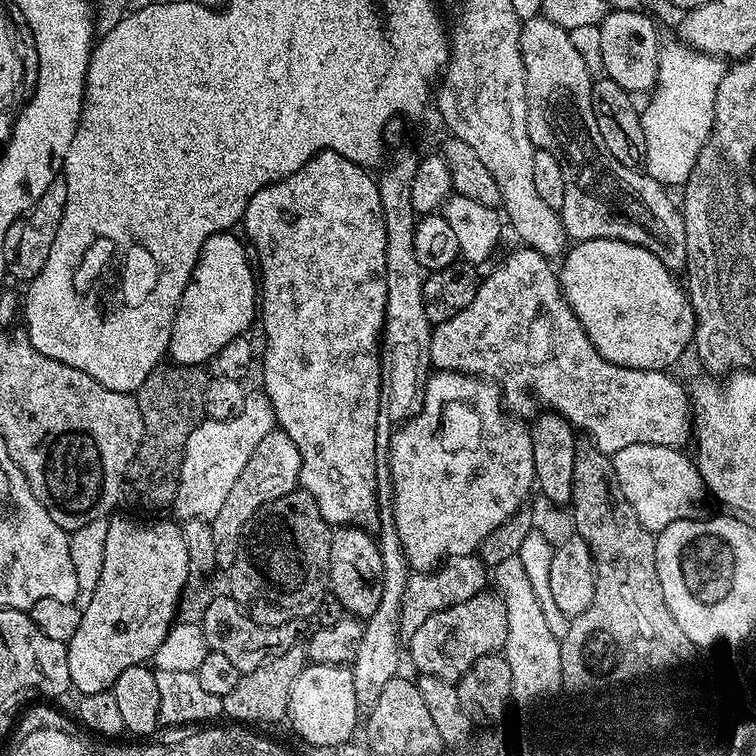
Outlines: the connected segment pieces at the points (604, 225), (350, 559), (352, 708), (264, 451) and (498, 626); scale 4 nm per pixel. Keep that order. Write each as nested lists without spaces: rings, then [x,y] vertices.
[[[544,15],[526,20],[520,26],[520,48],[524,51],[526,70],[526,126],[530,130],[530,142],[542,152],[554,154],[558,166],[562,166],[562,182],[566,182],[566,194],[562,194],[559,208],[560,221],[569,241],[610,238],[642,246],[650,250],[673,274],[684,272],[686,262],[686,238],[684,237],[684,214],[668,197],[669,189],[653,176],[639,168],[622,166],[618,158],[604,149],[602,134],[598,134],[598,122],[590,102],[593,73],[588,71],[582,55],[574,48],[569,31],[550,22]]]
[[[340,526],[333,531],[328,582],[331,595],[342,602],[347,615],[367,618],[378,610],[378,602],[382,600],[382,554],[371,531],[351,526]]]
[[[309,663],[298,674],[294,682],[294,690],[290,690],[290,706],[286,717],[287,723],[292,723],[292,728],[305,740],[305,745],[313,748],[325,748],[326,746],[338,746],[351,741],[357,734],[356,719],[360,716],[361,709],[354,698],[354,674],[351,667],[330,664]]]
[[[273,430],[266,434],[266,438],[262,438],[262,442],[258,442],[254,454],[250,454],[250,462],[246,462],[242,474],[238,474],[234,486],[230,486],[230,495],[226,497],[222,510],[218,510],[218,514],[210,522],[214,530],[214,558],[217,569],[227,570],[234,566],[240,542],[244,539],[254,513],[262,506],[297,491],[301,466],[302,458],[298,454],[298,446],[294,446],[294,438],[290,438],[290,434]]]
[[[485,590],[466,602],[452,604],[448,608],[433,610],[430,618],[414,630],[406,644],[406,652],[412,655],[417,673],[443,680],[457,681],[478,662],[478,658],[499,653],[506,642],[506,606],[503,596]]]

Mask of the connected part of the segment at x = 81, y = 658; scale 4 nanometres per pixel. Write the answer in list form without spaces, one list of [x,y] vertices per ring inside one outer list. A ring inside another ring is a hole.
[[[113,515],[108,520],[108,533],[106,534],[106,554],[102,565],[102,578],[98,578],[98,586],[87,597],[88,605],[83,605],[80,621],[78,622],[78,630],[74,630],[74,634],[66,641],[68,646],[68,665],[70,666],[70,678],[72,679],[72,688],[79,693],[80,696],[86,694],[98,694],[99,692],[109,691],[112,683],[118,678],[118,674],[122,674],[122,670],[126,670],[135,664],[143,664],[151,661],[156,655],[158,646],[162,646],[162,642],[166,638],[166,634],[172,629],[174,621],[177,619],[176,607],[180,604],[180,595],[184,592],[184,587],[188,584],[188,576],[190,577],[190,569],[188,567],[188,555],[186,554],[186,542],[182,538],[182,527],[175,519],[160,520],[164,518],[144,518],[148,520],[131,520],[128,516]]]

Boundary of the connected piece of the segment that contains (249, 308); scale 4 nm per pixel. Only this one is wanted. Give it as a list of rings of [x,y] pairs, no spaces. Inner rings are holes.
[[[229,230],[206,238],[174,318],[168,347],[171,363],[207,365],[230,338],[245,335],[257,319],[258,276],[245,241],[236,234]]]

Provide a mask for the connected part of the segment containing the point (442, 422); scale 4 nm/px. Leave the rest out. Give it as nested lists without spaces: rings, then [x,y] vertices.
[[[443,370],[433,371],[429,375],[420,412],[400,425],[390,442],[390,474],[392,475],[392,495],[394,497],[392,517],[394,518],[394,527],[398,530],[398,538],[402,542],[404,556],[408,559],[409,569],[416,571],[417,568],[418,571],[424,572],[427,568],[433,567],[432,569],[435,569],[437,567],[436,560],[441,559],[440,561],[443,561],[453,554],[473,555],[479,549],[480,543],[486,538],[486,534],[490,534],[490,530],[502,526],[514,513],[525,507],[527,500],[524,499],[531,492],[534,492],[536,475],[534,474],[532,433],[529,425],[527,423],[523,424],[520,420],[523,419],[517,418],[506,411],[501,389],[491,380],[484,379],[483,376],[469,376],[466,372],[446,372]]]

